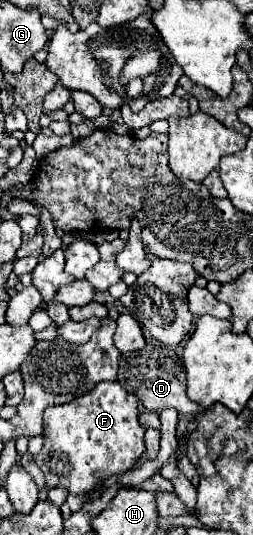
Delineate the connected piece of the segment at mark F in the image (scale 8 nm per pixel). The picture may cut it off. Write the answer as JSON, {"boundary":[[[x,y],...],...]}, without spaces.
{"boundary":[[[98,383],[90,393],[74,399],[72,403],[48,407],[44,413],[44,447],[36,457],[38,467],[46,475],[46,487],[66,487],[74,495],[94,491],[112,475],[128,471],[144,453],[146,429],[138,421],[138,399],[122,389],[120,383]]]}

